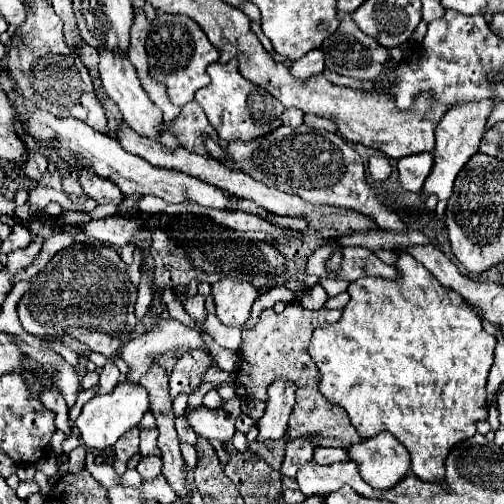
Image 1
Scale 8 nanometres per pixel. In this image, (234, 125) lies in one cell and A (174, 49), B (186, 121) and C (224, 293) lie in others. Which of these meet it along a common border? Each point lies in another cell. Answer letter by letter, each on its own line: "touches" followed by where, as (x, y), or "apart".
A: touches (209, 76)
B: touches (206, 117)
C: apart

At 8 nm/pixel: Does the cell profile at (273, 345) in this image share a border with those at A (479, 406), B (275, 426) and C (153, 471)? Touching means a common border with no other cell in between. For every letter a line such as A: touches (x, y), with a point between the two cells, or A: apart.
A: touches (318, 378)
B: touches (294, 398)
C: apart

